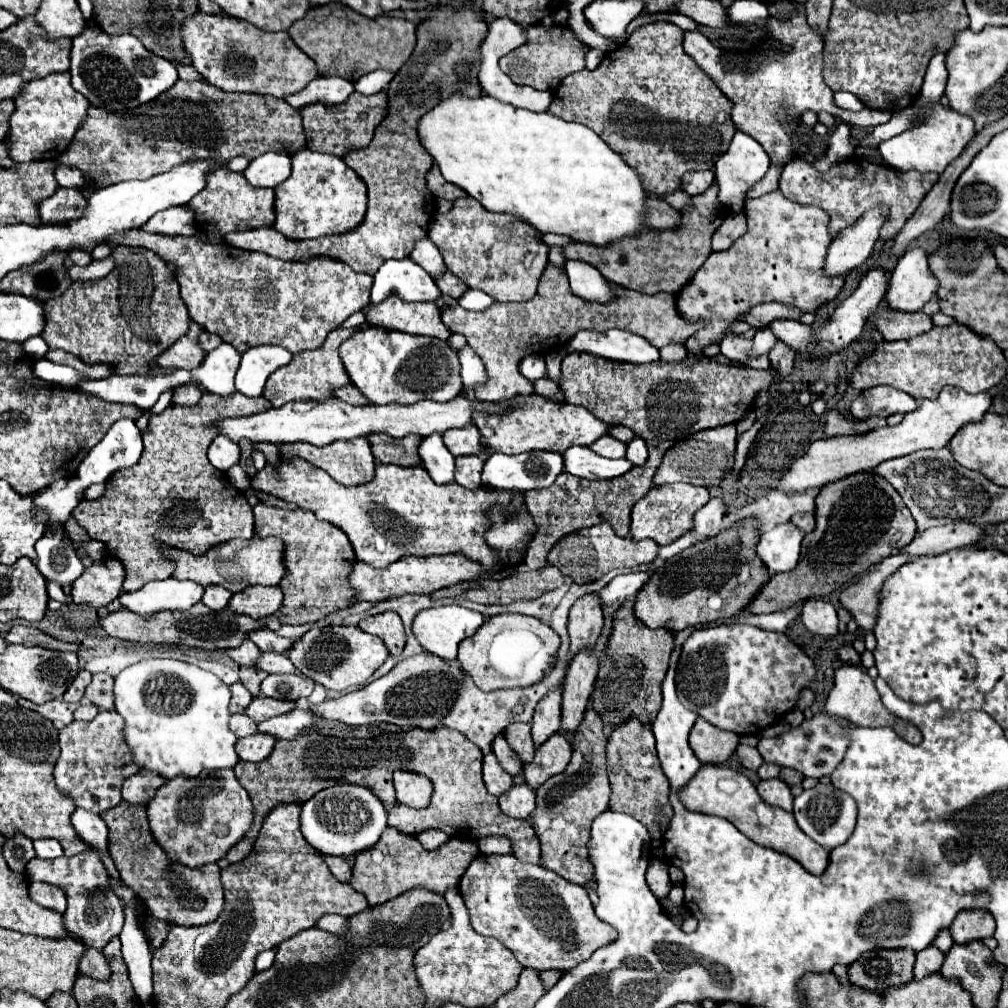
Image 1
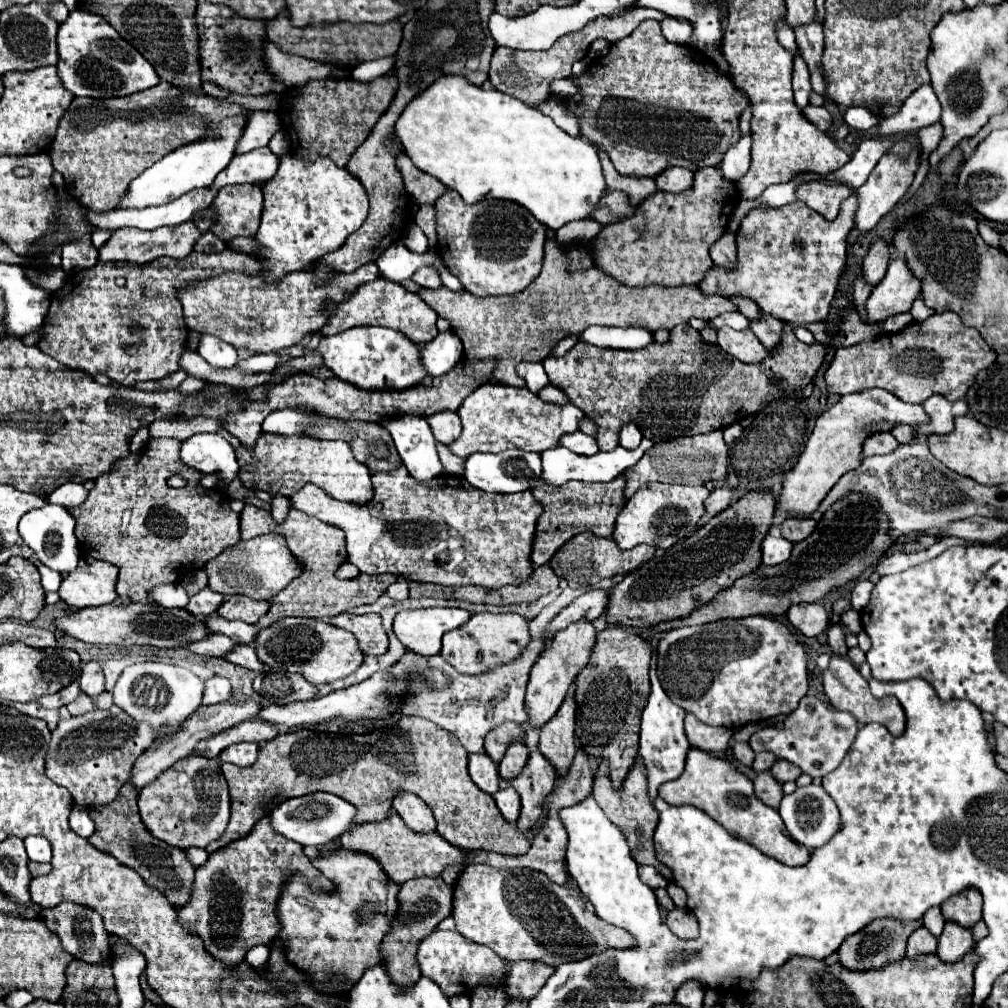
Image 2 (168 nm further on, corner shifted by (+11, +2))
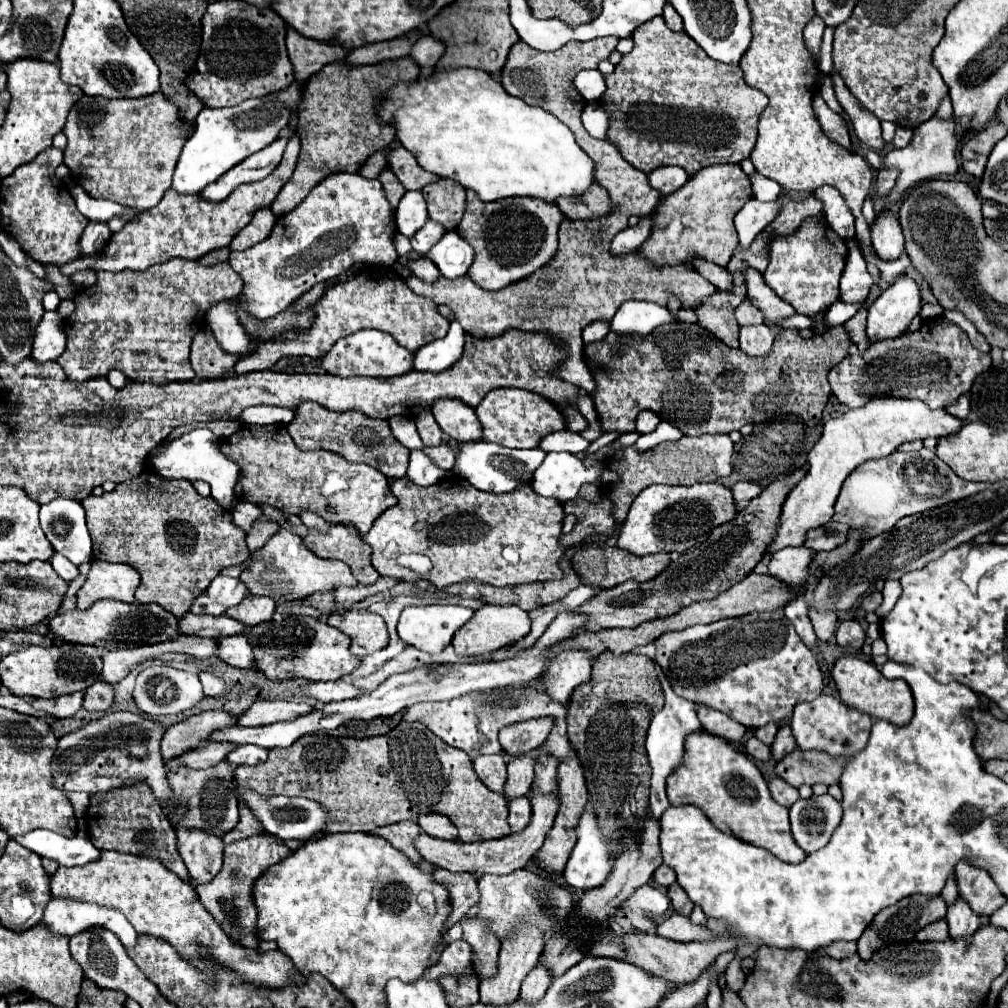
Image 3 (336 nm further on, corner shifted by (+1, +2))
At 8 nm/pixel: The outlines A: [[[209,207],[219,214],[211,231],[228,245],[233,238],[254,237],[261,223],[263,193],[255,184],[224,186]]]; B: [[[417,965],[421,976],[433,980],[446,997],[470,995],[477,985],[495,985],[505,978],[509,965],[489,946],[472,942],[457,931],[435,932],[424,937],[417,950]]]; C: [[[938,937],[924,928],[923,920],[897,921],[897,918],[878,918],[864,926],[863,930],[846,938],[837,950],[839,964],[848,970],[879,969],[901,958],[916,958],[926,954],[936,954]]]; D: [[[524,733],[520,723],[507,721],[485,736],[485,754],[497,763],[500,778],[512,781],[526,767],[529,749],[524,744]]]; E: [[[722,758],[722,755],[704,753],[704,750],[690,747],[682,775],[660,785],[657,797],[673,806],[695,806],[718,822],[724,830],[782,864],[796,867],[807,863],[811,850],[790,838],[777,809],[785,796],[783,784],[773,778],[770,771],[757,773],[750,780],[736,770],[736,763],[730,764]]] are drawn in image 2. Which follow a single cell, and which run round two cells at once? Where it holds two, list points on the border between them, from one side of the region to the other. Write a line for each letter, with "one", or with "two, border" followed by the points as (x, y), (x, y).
A: one
B: one
C: two, border (922, 925), (907, 938), (905, 956)
D: two, border (523, 743), (521, 741), (514, 741), (505, 750), (498, 763)
E: two, border (752, 780), (755, 794), (766, 804), (776, 809)

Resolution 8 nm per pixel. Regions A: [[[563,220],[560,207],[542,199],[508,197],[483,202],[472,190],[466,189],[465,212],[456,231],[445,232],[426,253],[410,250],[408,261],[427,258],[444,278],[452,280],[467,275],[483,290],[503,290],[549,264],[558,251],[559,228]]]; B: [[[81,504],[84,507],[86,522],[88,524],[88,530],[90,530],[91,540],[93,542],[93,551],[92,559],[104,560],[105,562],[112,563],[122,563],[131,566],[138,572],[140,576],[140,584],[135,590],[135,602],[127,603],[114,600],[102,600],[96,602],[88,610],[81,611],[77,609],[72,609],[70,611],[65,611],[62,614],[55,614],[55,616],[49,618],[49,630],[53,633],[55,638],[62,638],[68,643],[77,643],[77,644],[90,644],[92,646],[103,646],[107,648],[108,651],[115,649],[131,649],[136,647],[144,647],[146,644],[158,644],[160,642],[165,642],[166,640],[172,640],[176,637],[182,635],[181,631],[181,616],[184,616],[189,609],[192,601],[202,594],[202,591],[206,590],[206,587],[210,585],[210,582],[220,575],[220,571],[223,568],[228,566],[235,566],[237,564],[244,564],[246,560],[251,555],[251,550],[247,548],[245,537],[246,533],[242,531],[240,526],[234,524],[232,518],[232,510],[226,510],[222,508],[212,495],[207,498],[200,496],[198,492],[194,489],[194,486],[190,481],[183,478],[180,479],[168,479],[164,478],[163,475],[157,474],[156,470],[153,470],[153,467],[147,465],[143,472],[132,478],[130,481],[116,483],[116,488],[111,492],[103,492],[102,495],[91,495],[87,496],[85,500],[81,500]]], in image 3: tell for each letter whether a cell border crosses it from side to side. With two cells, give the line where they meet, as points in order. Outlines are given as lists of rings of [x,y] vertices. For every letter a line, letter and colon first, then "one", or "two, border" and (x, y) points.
A: two, border (454, 231), (473, 250), (472, 260), (466, 271), (467, 274)
B: two, border (135, 601), (139, 603), (158, 603), (180, 618)

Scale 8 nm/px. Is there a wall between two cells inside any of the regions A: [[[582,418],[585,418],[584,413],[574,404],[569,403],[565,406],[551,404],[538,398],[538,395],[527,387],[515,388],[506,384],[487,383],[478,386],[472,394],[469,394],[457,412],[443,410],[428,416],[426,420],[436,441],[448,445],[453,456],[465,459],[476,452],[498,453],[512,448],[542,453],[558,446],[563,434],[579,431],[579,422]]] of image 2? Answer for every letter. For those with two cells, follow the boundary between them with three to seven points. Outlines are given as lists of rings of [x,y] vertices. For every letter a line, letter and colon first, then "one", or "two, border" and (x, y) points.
A: two, border (457, 412), (461, 423), (461, 432), (448, 445)

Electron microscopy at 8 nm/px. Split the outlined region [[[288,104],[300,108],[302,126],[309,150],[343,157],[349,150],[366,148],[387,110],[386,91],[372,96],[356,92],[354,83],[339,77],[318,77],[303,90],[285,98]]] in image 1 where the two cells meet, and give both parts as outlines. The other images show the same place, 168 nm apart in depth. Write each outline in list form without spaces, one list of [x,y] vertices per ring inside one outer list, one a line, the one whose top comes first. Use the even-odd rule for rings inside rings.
[[[318,77],[311,80],[303,90],[285,98],[295,108],[304,108],[311,104],[340,106],[347,102],[351,93],[356,91],[354,83],[339,77]]]
[[[386,91],[372,96],[363,96],[359,92],[352,92],[351,96],[340,106],[323,106],[311,104],[300,108],[302,126],[307,138],[309,150],[334,154],[343,157],[349,150],[366,148],[371,143],[373,133],[385,116],[387,110]]]

